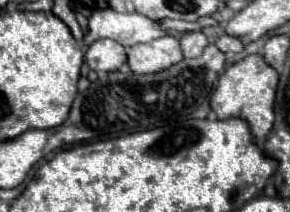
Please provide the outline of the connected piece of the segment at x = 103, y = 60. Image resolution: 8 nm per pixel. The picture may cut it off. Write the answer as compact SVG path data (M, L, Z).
M96 40L88 52L86 62L94 72L114 72L126 62L126 48L114 40Z

